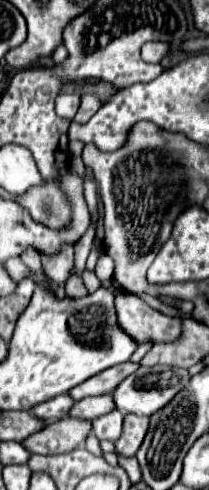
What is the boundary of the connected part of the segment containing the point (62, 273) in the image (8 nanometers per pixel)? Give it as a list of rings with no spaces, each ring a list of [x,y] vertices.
[[[66,244],[58,254],[42,254],[42,268],[44,274],[54,280],[56,284],[62,284],[69,277],[70,271],[74,266],[74,246]]]

